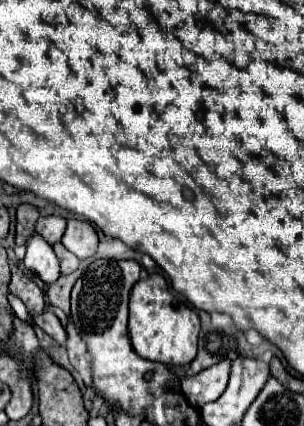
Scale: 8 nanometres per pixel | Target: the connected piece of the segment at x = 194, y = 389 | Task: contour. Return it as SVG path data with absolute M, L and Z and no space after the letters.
M220 361L204 371L200 371L194 377L182 379L182 393L194 407L202 407L204 403L216 401L226 385L228 385L228 373L230 373L230 361Z

